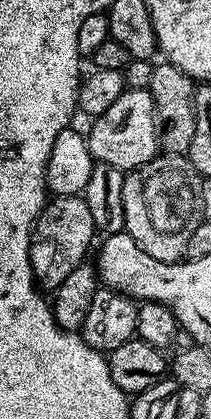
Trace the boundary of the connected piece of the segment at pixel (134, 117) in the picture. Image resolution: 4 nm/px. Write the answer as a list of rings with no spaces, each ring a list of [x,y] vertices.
[[[125,87],[124,93],[106,109],[106,114],[95,117],[91,124],[92,129],[87,129],[86,139],[97,164],[109,164],[127,174],[149,164],[161,151],[162,132],[159,127],[156,129],[156,107],[151,92],[146,88],[134,90]]]

